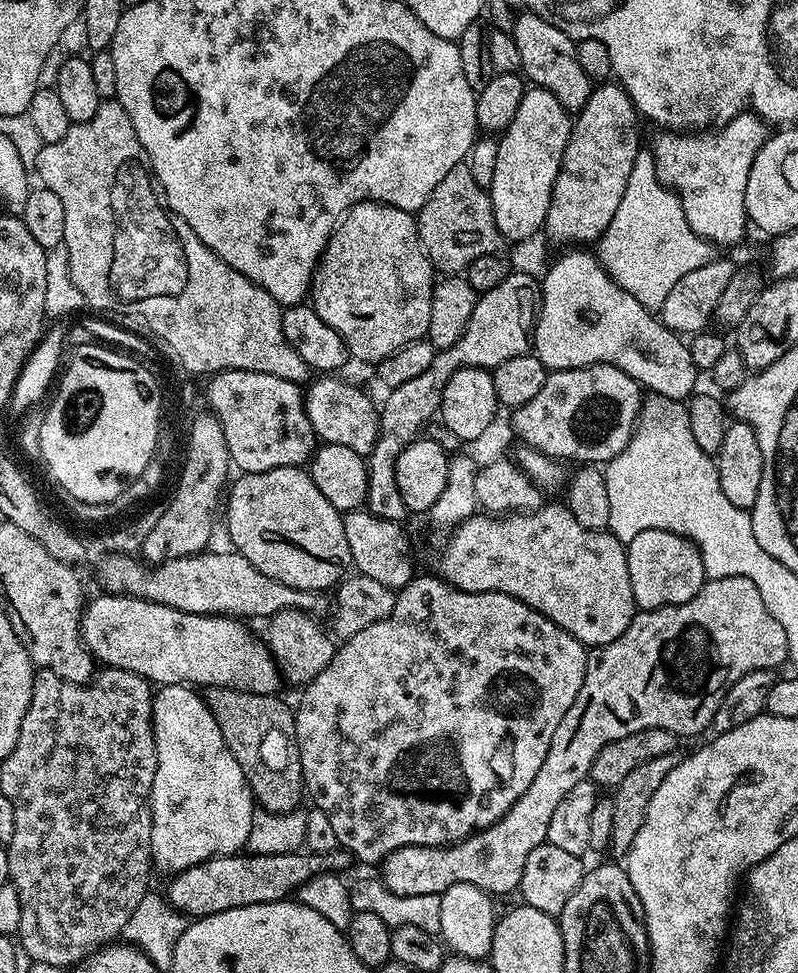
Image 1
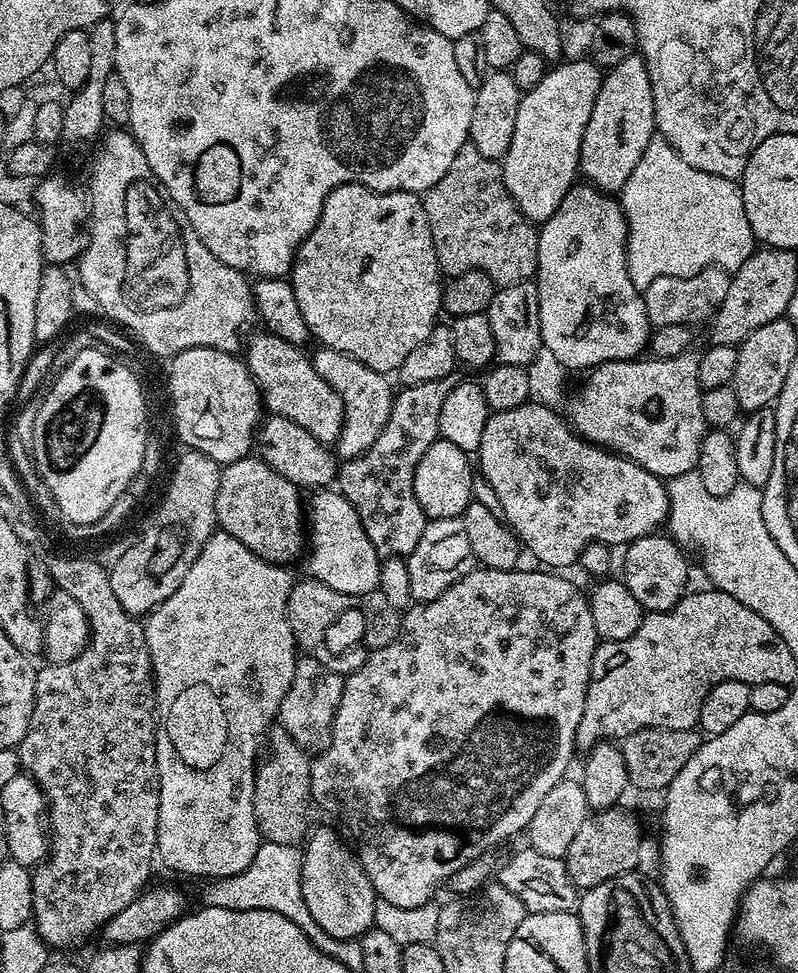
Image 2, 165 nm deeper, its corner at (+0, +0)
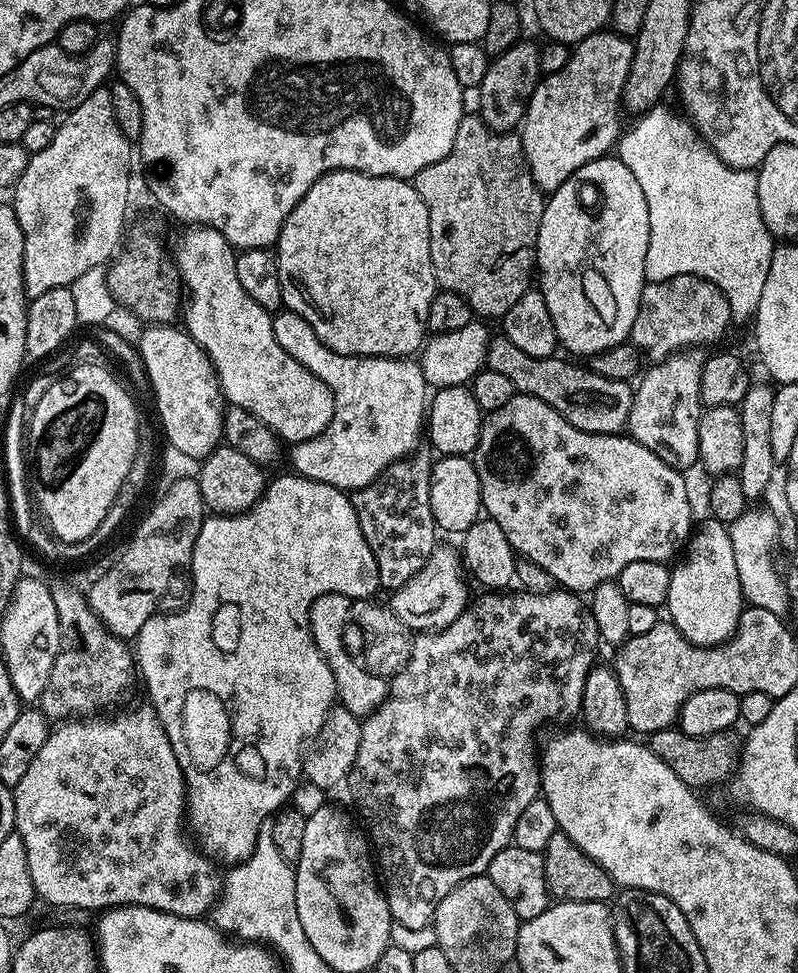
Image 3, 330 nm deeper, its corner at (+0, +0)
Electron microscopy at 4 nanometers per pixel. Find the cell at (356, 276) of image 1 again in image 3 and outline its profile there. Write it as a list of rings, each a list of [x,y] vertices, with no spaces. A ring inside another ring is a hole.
[[[327,172],[290,210],[286,222],[280,231],[280,237],[274,245],[274,255],[278,266],[278,282],[282,282],[282,294],[280,295],[283,307],[287,311],[298,314],[310,322],[310,330],[318,334],[318,338],[330,350],[347,356],[394,356],[397,358],[412,358],[419,353],[426,343],[428,331],[428,315],[430,314],[430,302],[435,298],[438,285],[436,272],[432,269],[430,258],[430,218],[426,214],[426,202],[418,198],[415,187],[407,180],[399,180],[393,176],[371,176],[368,172]]]

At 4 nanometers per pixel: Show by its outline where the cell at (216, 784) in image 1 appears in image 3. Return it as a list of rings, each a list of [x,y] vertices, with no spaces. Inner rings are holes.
[[[287,475],[277,480],[269,479],[254,507],[244,512],[212,514],[205,518],[192,551],[192,594],[188,603],[178,612],[152,616],[134,638],[134,659],[139,679],[142,684],[144,680],[144,688],[148,691],[147,703],[158,714],[162,730],[166,730],[166,738],[170,738],[170,746],[174,746],[174,758],[178,758],[178,766],[184,775],[187,823],[191,831],[192,828],[196,831],[195,839],[204,855],[224,866],[235,866],[250,858],[266,821],[275,817],[291,801],[296,785],[302,780],[306,741],[322,730],[328,713],[338,700],[334,674],[330,674],[330,666],[326,666],[326,658],[322,658],[318,646],[314,646],[314,638],[308,629],[309,606],[316,598],[322,598],[322,594],[346,594],[354,601],[375,597],[380,588],[378,562],[374,562],[374,554],[370,554],[370,546],[366,546],[362,538],[362,526],[358,526],[358,514],[352,505],[351,495],[326,482]]]

